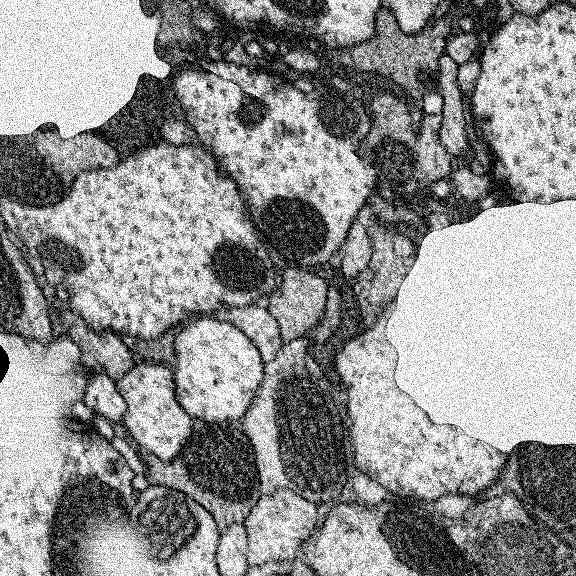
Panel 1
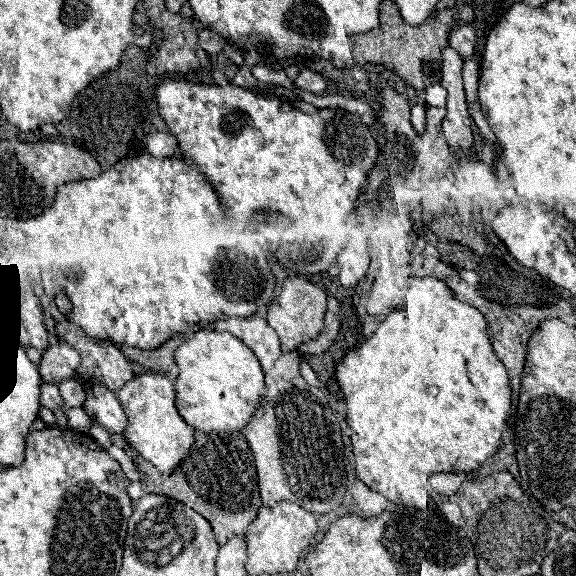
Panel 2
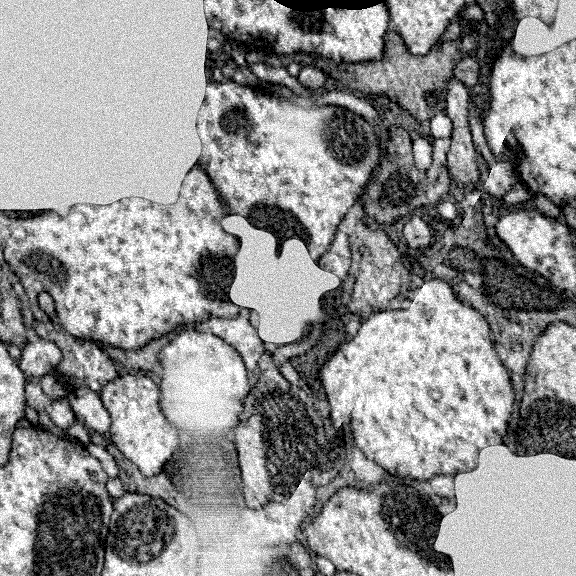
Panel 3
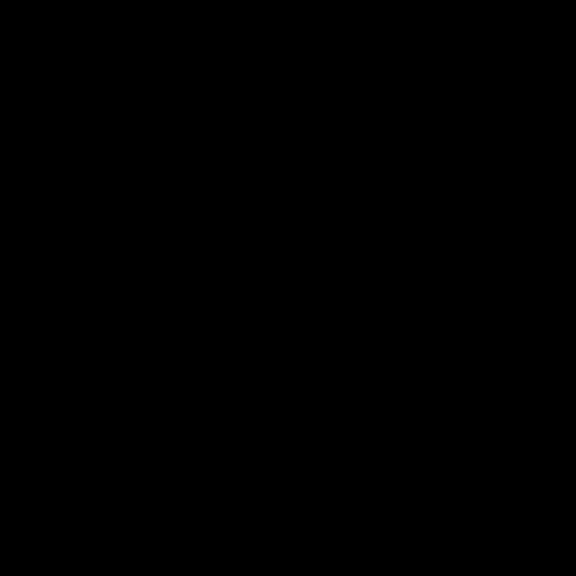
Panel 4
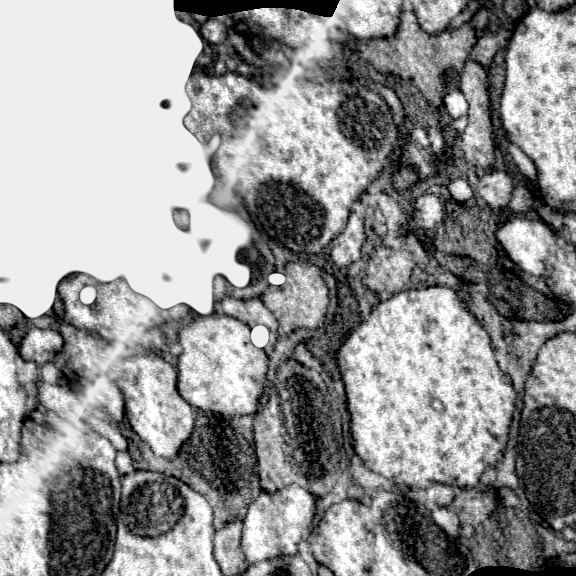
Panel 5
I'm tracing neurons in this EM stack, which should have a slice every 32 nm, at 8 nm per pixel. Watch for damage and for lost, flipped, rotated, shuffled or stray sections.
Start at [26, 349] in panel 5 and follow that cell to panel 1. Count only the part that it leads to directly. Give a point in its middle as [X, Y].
[63, 355]

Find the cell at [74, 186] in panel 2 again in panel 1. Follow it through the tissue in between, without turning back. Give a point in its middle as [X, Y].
[142, 246]

